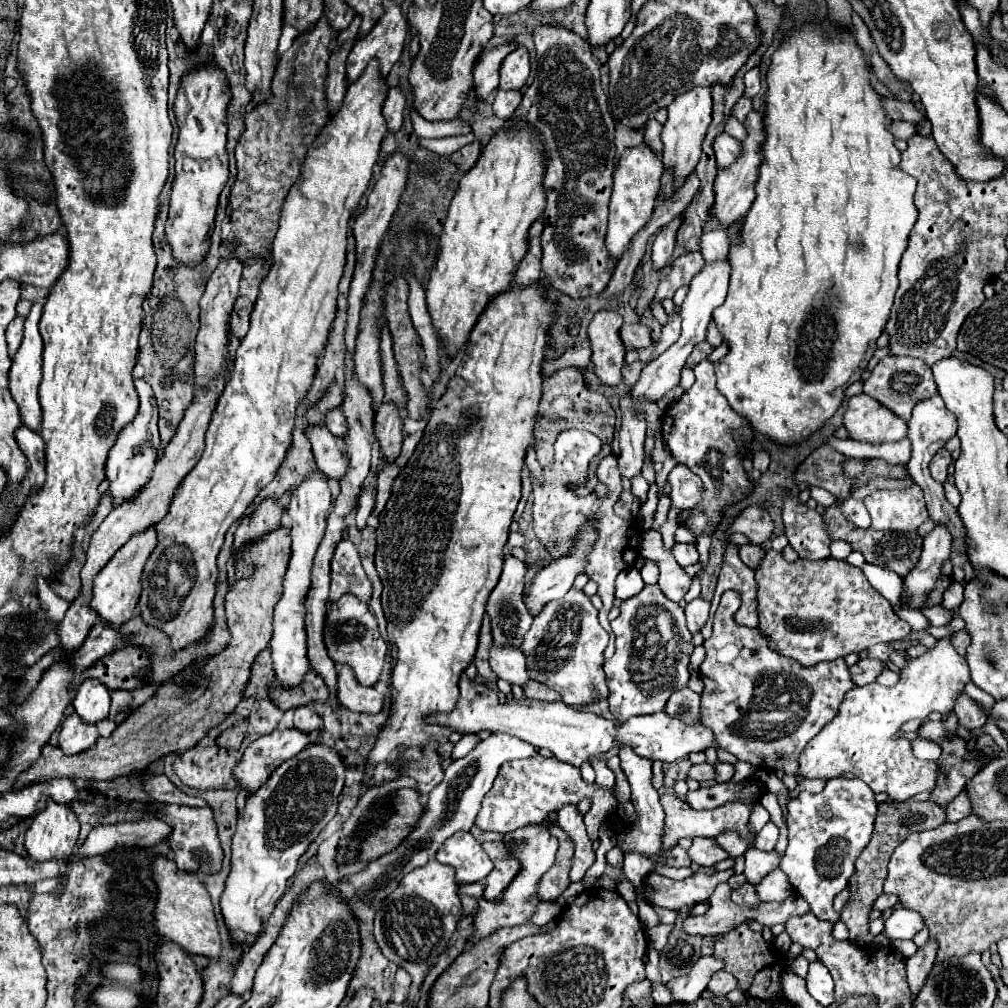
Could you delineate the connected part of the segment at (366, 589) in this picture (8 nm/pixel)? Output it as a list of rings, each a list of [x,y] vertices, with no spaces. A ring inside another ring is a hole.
[[[342,539],[334,551],[332,559],[332,585],[330,599],[340,599],[342,595],[354,595],[360,601],[370,601],[372,585],[362,569],[358,549],[352,541]]]

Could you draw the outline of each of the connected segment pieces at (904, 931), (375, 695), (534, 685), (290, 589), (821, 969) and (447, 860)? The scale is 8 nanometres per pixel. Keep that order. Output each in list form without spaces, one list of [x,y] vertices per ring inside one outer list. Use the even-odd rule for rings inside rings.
[[[896,909],[884,923],[882,935],[890,941],[896,939],[912,939],[924,927],[924,919],[912,909]]]
[[[338,665],[338,701],[350,711],[376,715],[384,707],[384,695],[376,687],[362,687],[350,667]]]
[[[530,681],[524,687],[524,697],[530,701],[558,701],[560,695],[554,689],[548,689],[546,685],[538,681]]]
[[[320,471],[308,473],[308,477],[292,491],[288,515],[292,519],[292,557],[284,577],[284,595],[274,607],[274,633],[270,641],[272,651],[272,667],[276,675],[278,687],[298,687],[304,675],[310,671],[310,663],[306,659],[306,631],[304,631],[304,599],[310,587],[310,571],[316,549],[322,541],[326,529],[326,515],[332,507],[328,477]]]
[[[812,961],[808,975],[806,975],[806,983],[808,983],[808,993],[822,1005],[828,1007],[830,1001],[834,999],[832,991],[834,991],[834,983],[830,979],[830,971],[826,971],[826,965],[822,961]]]
[[[454,833],[438,849],[436,859],[444,865],[454,867],[456,879],[462,885],[482,881],[492,871],[492,861],[472,833]]]

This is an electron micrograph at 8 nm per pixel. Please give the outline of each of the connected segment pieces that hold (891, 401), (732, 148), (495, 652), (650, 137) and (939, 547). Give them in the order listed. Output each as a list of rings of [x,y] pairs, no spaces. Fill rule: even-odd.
[[[888,355],[886,359],[882,359],[872,375],[866,379],[864,383],[864,393],[868,393],[870,397],[874,397],[876,401],[880,401],[882,405],[886,405],[890,411],[894,411],[898,417],[902,417],[904,421],[910,419],[910,413],[914,409],[914,405],[922,399],[928,399],[932,395],[938,393],[934,377],[932,377],[932,369],[922,363],[922,359],[914,359],[914,357],[894,357]]]
[[[728,133],[716,135],[712,147],[714,147],[714,155],[716,155],[718,167],[728,167],[728,165],[734,163],[734,161],[738,159],[738,155],[742,153],[740,141],[736,141],[734,137],[730,137]]]
[[[492,645],[490,655],[488,655],[488,663],[498,679],[504,679],[508,683],[516,683],[520,687],[528,681],[526,657],[516,647]]]
[[[651,119],[646,123],[646,133],[644,133],[644,141],[656,151],[656,153],[662,153],[663,145],[660,139],[660,135],[663,129],[663,125],[658,123],[655,119]]]
[[[936,523],[934,529],[924,537],[924,549],[918,565],[904,579],[904,591],[910,595],[910,607],[920,609],[940,579],[940,567],[944,559],[950,557],[952,535],[950,531]]]

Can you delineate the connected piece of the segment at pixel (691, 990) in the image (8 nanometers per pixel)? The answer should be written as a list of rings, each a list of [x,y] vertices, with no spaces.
[[[714,955],[712,957],[700,957],[696,961],[696,965],[690,969],[690,973],[684,975],[684,977],[678,977],[674,981],[670,981],[668,989],[672,989],[674,999],[678,1003],[692,1003],[706,989],[710,977],[716,971],[720,971],[720,969],[724,969],[722,959],[718,959]]]

